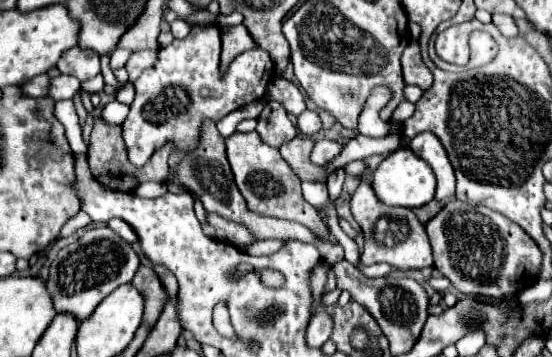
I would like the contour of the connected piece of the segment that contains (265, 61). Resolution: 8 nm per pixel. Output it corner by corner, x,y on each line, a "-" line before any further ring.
194,24
190,28
190,34
184,40
174,40
172,44
160,48
158,52
158,60
154,62
154,66
146,68
140,78
134,82
136,86
136,98
130,106
130,114
124,120
122,128
124,128
124,142
128,146
128,156
130,162
134,166
142,166
142,160
150,158
154,154
154,150
162,148
164,144
174,144
174,152
170,154
170,180
168,180
168,192
172,194
184,194
188,192
184,186
180,186
180,180
176,178
176,166
184,160
186,154
190,154
192,150
196,150
200,146
200,136
202,136
202,122
204,120
222,120
226,114
230,114
232,110
250,104
254,100
260,100
266,94
268,82
272,78
272,60
270,54
266,50
248,50
242,52
240,56
234,58
234,62
230,64
230,70
226,76
222,76
218,72
218,58
220,58
220,28
216,24
208,24
208,26
198,26

